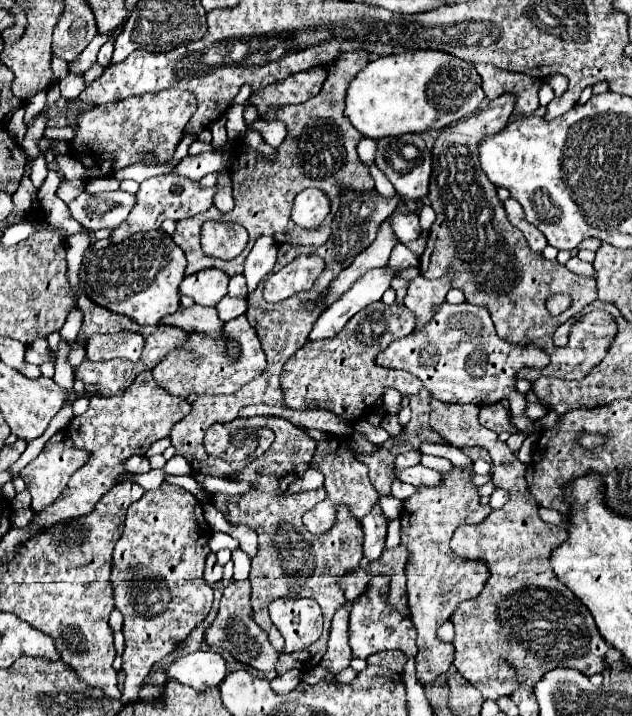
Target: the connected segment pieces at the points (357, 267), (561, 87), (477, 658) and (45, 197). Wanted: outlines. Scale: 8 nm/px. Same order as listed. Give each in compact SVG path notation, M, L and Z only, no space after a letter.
M385 219L381 223L381 229L377 233L377 239L357 255L357 259L345 269L341 271L341 275L337 275L337 279L333 279L333 283L329 283L329 291L325 291L325 295L321 295L321 299L313 301L313 303L305 303L305 309L311 311L317 305L323 305L325 309L335 303L361 275L365 275L369 269L375 267L383 267L389 261L391 249L397 243L397 237L389 225L389 219Z
M555 73L555 75L549 75L549 77L545 77L545 83L549 83L553 89L555 89L555 95L559 97L565 89L567 89L567 85L569 85L569 79L565 77L565 75L561 75L561 73Z
M431 399L431 429L437 431L447 443L455 447L473 447L481 445L491 451L493 461L493 485L509 489L511 499L509 505L493 511L479 525L462 525L456 529L450 541L450 547L456 555L464 559L485 561L491 577L487 579L483 591L473 601L461 603L461 607L453 613L451 621L455 625L455 667L457 671L473 683L485 699L497 699L501 695L509 695L515 689L515 683L523 683L533 687L541 675L553 667L571 667L585 675L601 673L605 669L605 651L607 643L603 641L589 609L555 577L549 567L551 549L565 541L567 533L563 527L547 525L537 515L537 501L531 497L527 481L525 481L525 463L521 463L507 443L497 439L495 431L483 427L477 419L479 405L461 405L461 403L443 403Z
M49 169L45 181L39 187L41 209L45 211L45 217L49 223L61 227L63 231L67 231L67 235L73 235L73 233L81 231L81 225L69 215L67 205L61 203L61 199L57 199L55 191L59 185L61 185L61 175L55 169Z

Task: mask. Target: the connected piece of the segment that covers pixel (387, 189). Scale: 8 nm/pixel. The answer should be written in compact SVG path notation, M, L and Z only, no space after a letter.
M376 165L369 167L370 175L373 175L373 179L375 179L375 189L379 191L379 193L383 193L383 195L387 195L387 197L395 197L397 195L397 191L393 189L393 185L385 179L385 175L378 169Z

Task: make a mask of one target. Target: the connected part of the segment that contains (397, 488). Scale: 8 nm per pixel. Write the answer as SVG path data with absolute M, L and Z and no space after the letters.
M399 479L393 481L393 489L391 489L391 495L393 495L393 497L405 501L405 499L409 499L409 495L413 495L413 493L417 493L417 489L415 489L413 485L407 485L407 483L399 481Z

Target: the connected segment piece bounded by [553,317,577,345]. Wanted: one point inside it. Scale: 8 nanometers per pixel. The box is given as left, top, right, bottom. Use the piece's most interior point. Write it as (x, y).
(561, 336)

